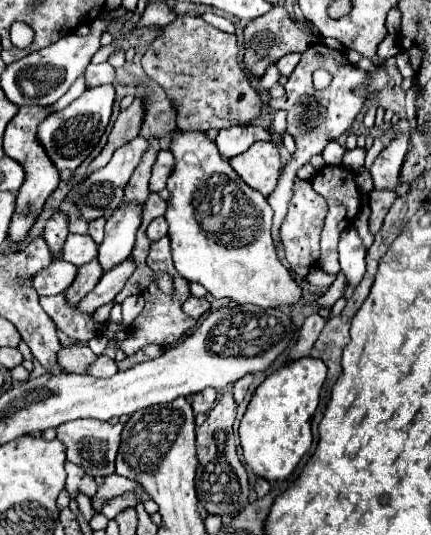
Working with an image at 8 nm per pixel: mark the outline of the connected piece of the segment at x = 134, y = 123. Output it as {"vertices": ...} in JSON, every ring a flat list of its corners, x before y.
{"vertices":[[136,96,134,102,118,114,118,118,116,118,116,122,114,122,114,128,112,128,112,132,110,132,110,136,108,136,108,144,106,144,104,150,92,160,88,172,94,172,94,170,106,166,106,162,112,158,112,154,114,154,116,148,120,148,122,144,126,144,126,142,130,142,134,136,138,136,140,126,142,126,142,122,144,122,144,114,146,114,144,98,142,98,142,96]]}

